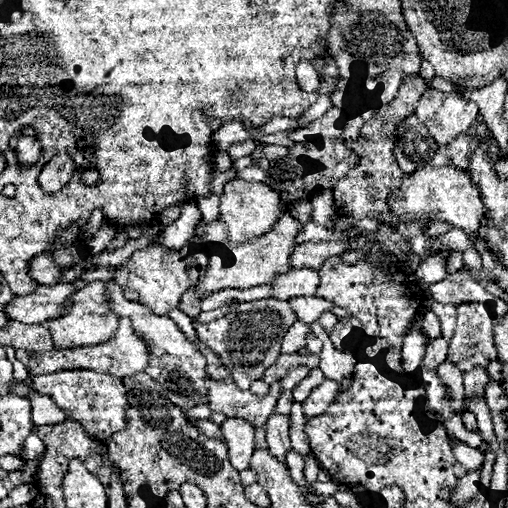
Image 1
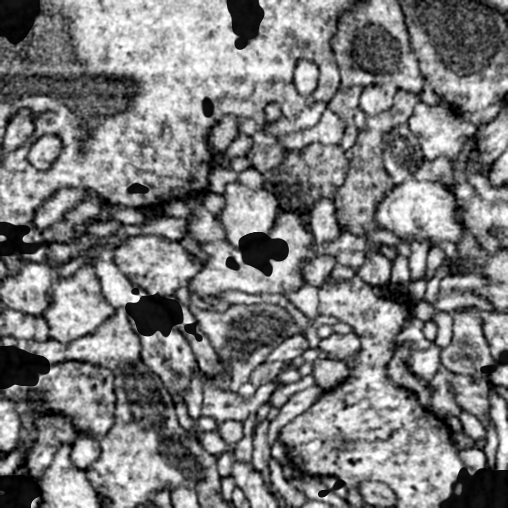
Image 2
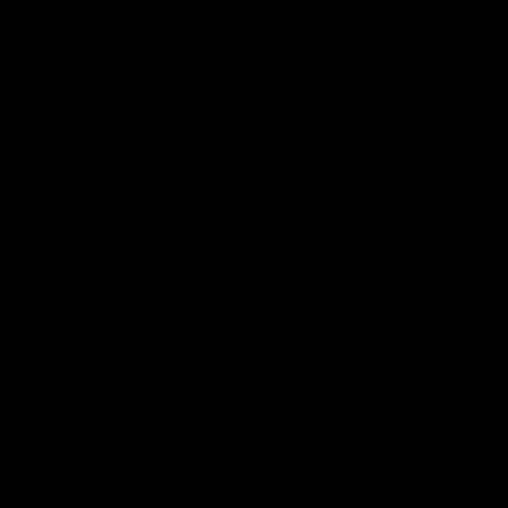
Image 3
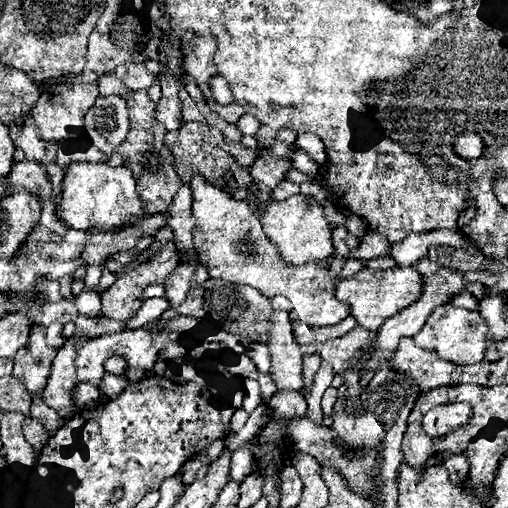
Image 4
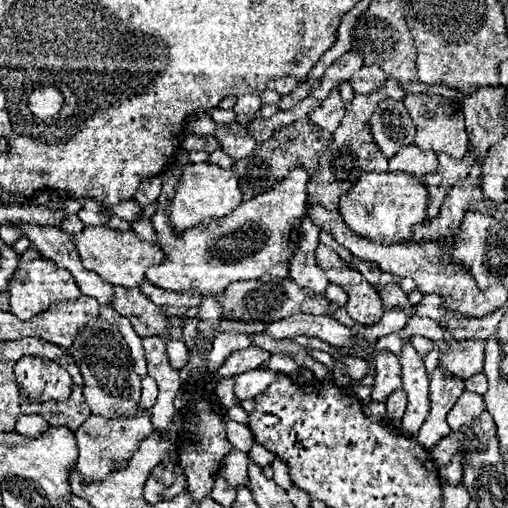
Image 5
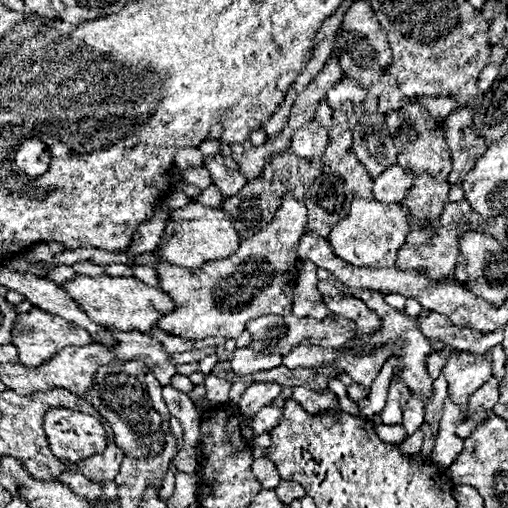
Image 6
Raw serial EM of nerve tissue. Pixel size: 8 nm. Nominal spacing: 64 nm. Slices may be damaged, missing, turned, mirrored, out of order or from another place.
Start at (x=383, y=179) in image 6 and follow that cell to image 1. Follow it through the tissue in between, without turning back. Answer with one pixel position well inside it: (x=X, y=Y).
(x=457, y=153)

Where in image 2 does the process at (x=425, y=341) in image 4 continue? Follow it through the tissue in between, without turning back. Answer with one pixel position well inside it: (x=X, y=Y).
(x=77, y=308)

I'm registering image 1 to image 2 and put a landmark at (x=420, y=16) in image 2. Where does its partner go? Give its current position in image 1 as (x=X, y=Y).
(x=418, y=0)

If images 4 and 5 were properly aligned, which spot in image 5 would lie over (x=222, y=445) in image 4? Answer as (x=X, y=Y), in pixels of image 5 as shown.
(x=252, y=442)

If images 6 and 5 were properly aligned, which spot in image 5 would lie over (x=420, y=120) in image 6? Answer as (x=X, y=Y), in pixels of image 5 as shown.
(x=438, y=105)

